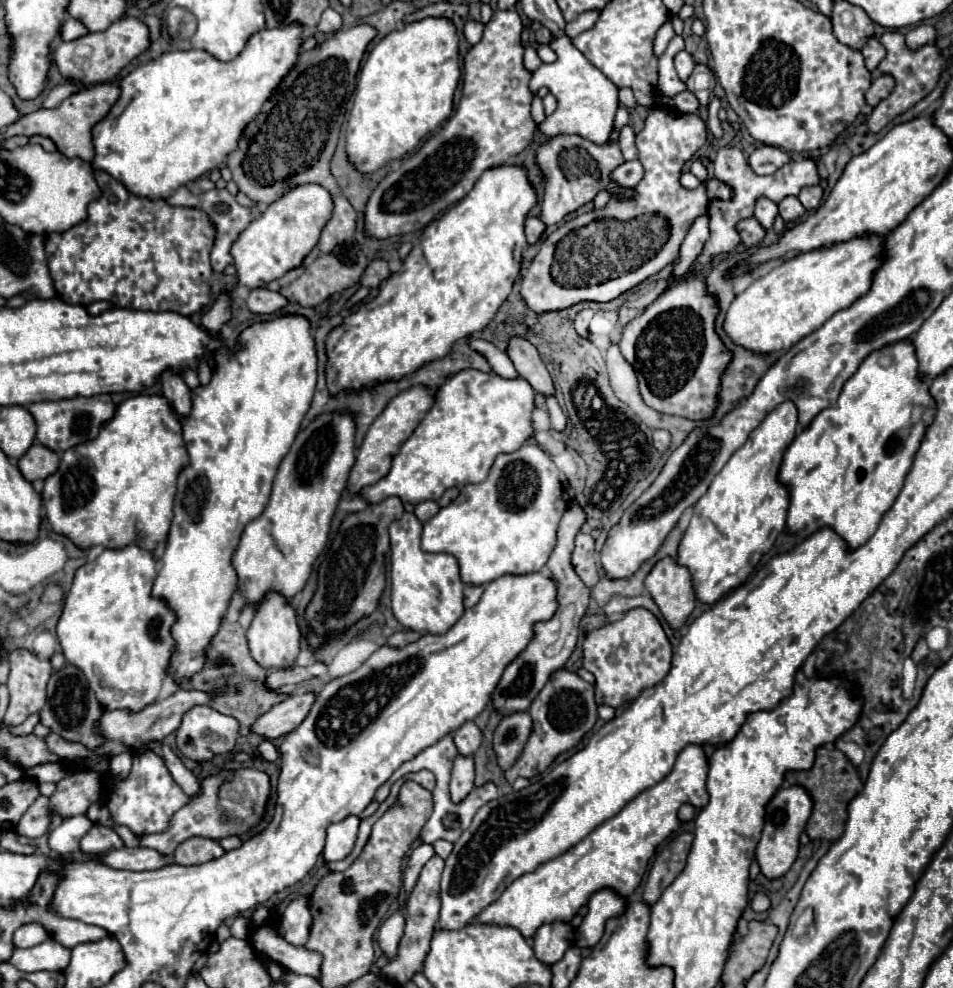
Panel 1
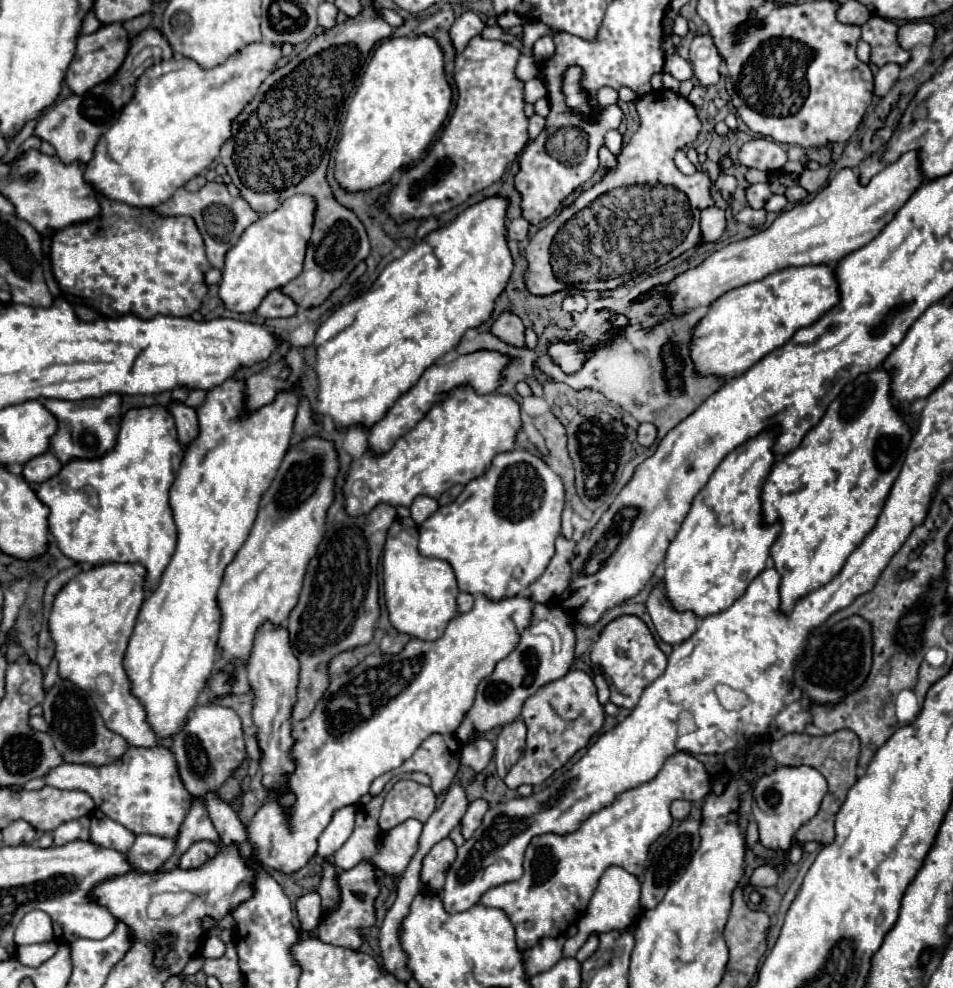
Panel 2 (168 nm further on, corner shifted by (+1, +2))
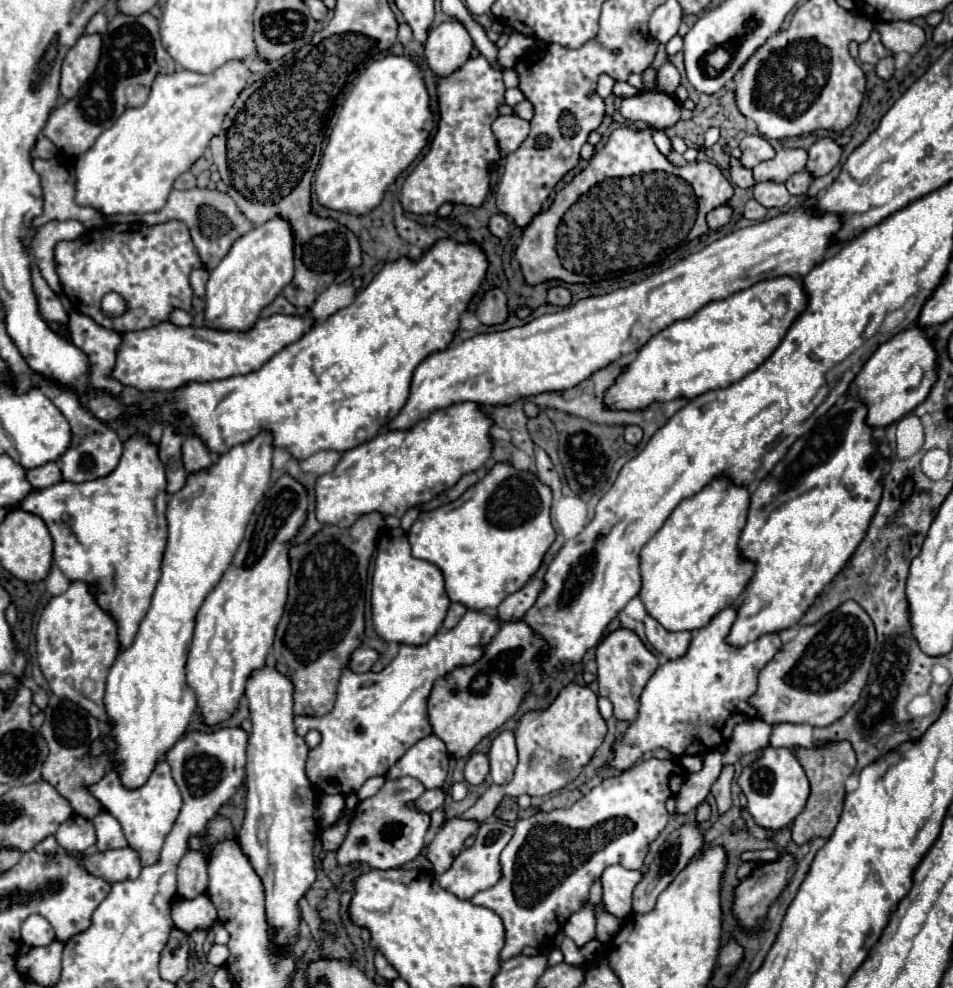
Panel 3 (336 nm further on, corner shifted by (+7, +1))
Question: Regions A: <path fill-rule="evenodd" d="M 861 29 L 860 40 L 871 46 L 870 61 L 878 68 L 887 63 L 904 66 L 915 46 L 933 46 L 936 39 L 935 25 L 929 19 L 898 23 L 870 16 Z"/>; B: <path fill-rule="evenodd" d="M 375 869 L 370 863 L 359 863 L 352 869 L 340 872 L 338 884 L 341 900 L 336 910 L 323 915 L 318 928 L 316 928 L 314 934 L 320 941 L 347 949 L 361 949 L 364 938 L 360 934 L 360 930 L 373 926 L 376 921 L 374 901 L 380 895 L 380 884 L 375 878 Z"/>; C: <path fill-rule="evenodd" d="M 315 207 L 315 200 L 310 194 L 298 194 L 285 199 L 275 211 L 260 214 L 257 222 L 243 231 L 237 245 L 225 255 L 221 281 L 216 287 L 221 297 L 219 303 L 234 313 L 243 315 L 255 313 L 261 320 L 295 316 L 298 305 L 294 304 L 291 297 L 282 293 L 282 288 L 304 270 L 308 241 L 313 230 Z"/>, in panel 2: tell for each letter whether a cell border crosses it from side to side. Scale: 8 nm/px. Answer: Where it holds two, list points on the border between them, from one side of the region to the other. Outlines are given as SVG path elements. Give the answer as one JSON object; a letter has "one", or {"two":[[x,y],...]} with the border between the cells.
{"A":{"two":[[899,23],[895,31],[896,42],[902,48],[910,51]]},"B":"one","C":{"two":[[281,290],[278,288],[271,290],[260,301],[255,312]]}}

